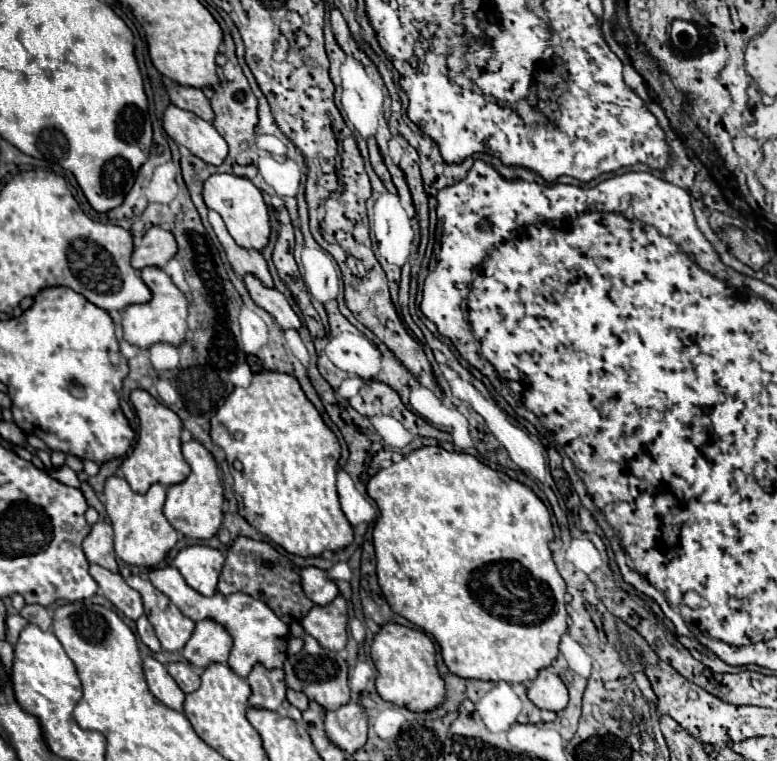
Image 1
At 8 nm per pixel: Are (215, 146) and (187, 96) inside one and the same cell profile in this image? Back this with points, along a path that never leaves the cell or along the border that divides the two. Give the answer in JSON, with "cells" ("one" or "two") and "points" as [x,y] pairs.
{"cells":"two","points":[[170,102],[180,107],[180,109],[195,113],[204,121],[213,122]]}

